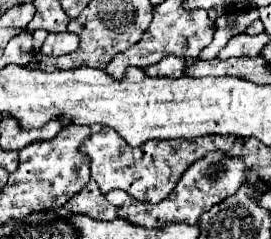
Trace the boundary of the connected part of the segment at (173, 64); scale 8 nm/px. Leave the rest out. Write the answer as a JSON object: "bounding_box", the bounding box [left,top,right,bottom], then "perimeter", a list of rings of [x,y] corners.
{"bounding_box":[145,58,185,78],"perimeter":[[[163,58],[161,62],[157,62],[157,66],[149,66],[145,68],[145,72],[149,76],[167,76],[167,78],[181,78],[185,76],[185,60],[183,58]]]}

